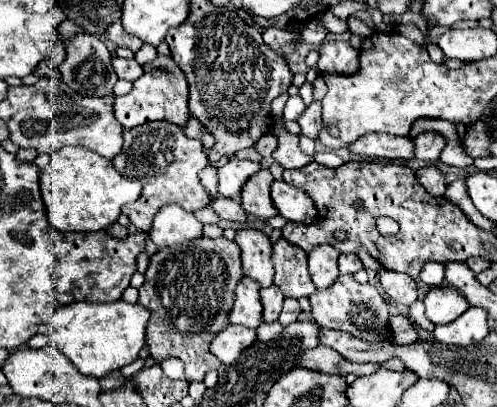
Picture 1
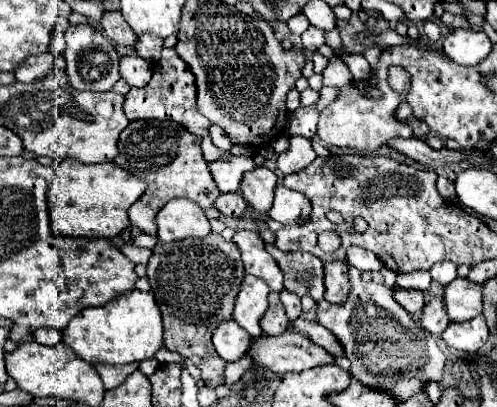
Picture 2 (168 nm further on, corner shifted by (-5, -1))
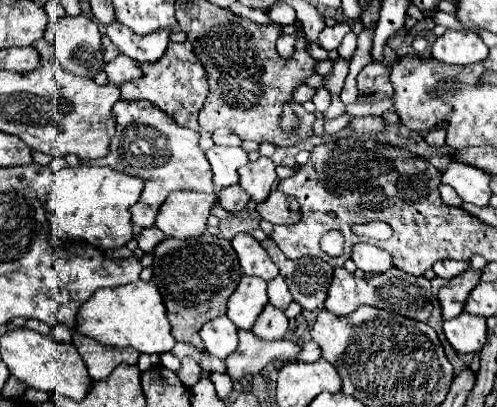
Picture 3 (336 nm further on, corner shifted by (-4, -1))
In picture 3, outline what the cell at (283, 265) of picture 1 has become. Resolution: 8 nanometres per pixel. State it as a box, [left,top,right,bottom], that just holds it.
[261,237,333,311]

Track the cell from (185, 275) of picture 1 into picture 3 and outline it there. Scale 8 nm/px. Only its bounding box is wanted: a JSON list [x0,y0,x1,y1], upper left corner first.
[153,233,241,349]

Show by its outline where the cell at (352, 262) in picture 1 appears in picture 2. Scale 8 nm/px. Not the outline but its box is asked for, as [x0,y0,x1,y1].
[346,245,382,271]

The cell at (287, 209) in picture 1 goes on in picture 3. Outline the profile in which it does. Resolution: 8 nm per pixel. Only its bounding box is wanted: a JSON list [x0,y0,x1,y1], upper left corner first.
[257,191,301,225]

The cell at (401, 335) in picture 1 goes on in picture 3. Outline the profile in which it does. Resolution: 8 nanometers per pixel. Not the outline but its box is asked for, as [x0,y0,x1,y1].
[437,269,481,319]

